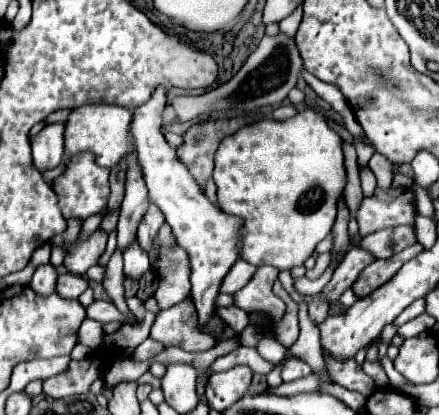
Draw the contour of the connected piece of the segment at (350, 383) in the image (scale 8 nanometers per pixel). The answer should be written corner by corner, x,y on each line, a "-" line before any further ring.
325,358
327,368
331,372
331,378
339,384
345,386
347,390
355,390
361,392
363,396
369,396
375,390
375,382
357,366
355,360
347,360
347,362
337,362
335,358

